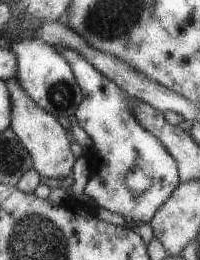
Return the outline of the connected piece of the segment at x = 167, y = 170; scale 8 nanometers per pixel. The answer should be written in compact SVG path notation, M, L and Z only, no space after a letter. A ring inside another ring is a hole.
M62 45L57 46L56 50L65 58L66 62L70 63L77 83L84 91L85 99L80 105L80 109L77 110L76 119L79 126L95 144L95 152L87 157L91 174L84 193L90 196L100 208L121 215L128 226L149 224L182 184L176 159L135 118L134 112L128 108L128 96L125 90L100 72L77 50ZM143 156L147 156L147 160L151 160L157 166L157 176L155 176L155 184L151 190L147 190L143 194L136 194L129 183L125 183L125 174Z

